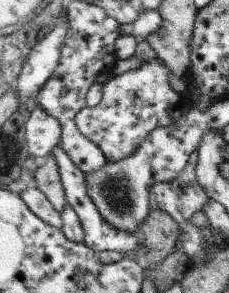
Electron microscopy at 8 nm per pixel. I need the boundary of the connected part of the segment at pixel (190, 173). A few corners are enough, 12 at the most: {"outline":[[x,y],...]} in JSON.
{"outline":[[198,150],[175,180],[151,185],[152,209],[178,223],[205,211]]}

